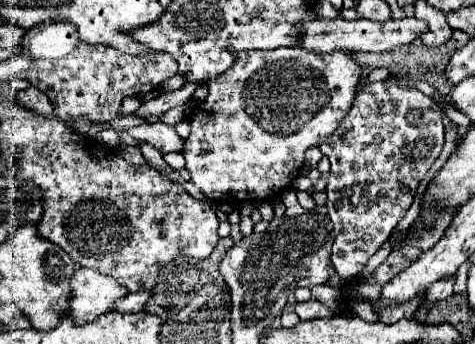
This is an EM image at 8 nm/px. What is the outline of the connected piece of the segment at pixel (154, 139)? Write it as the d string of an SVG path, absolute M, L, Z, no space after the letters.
M144 123L140 127L132 127L126 131L130 137L150 143L160 153L182 153L184 151L184 139L174 131L174 127L164 123Z

